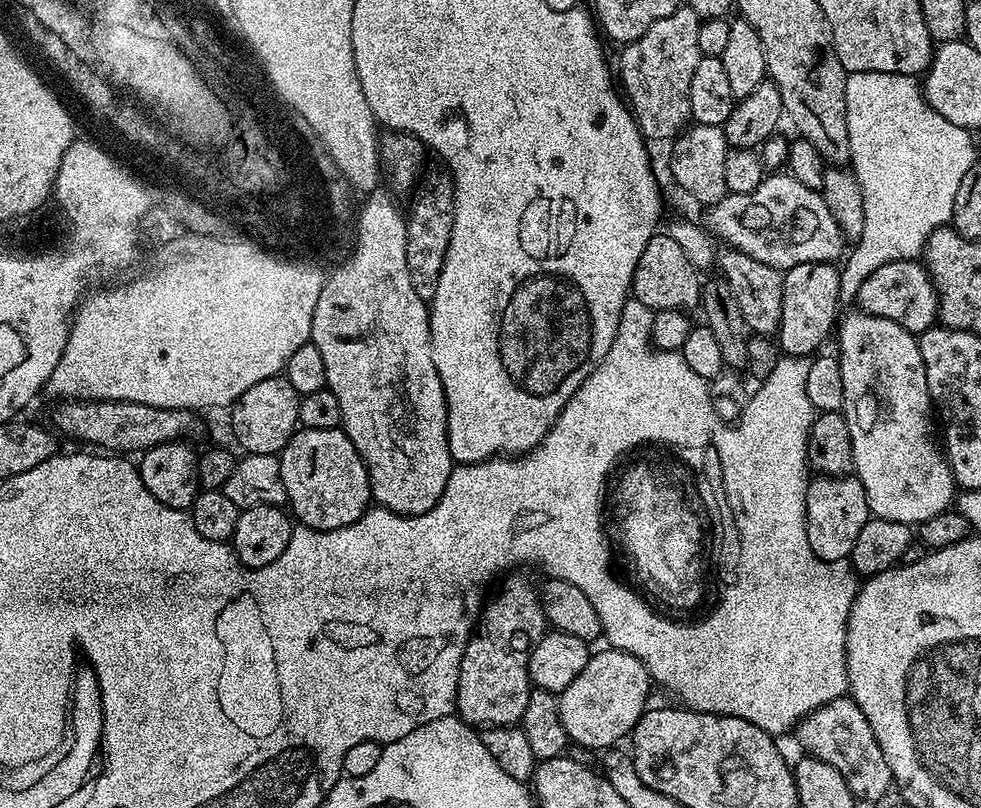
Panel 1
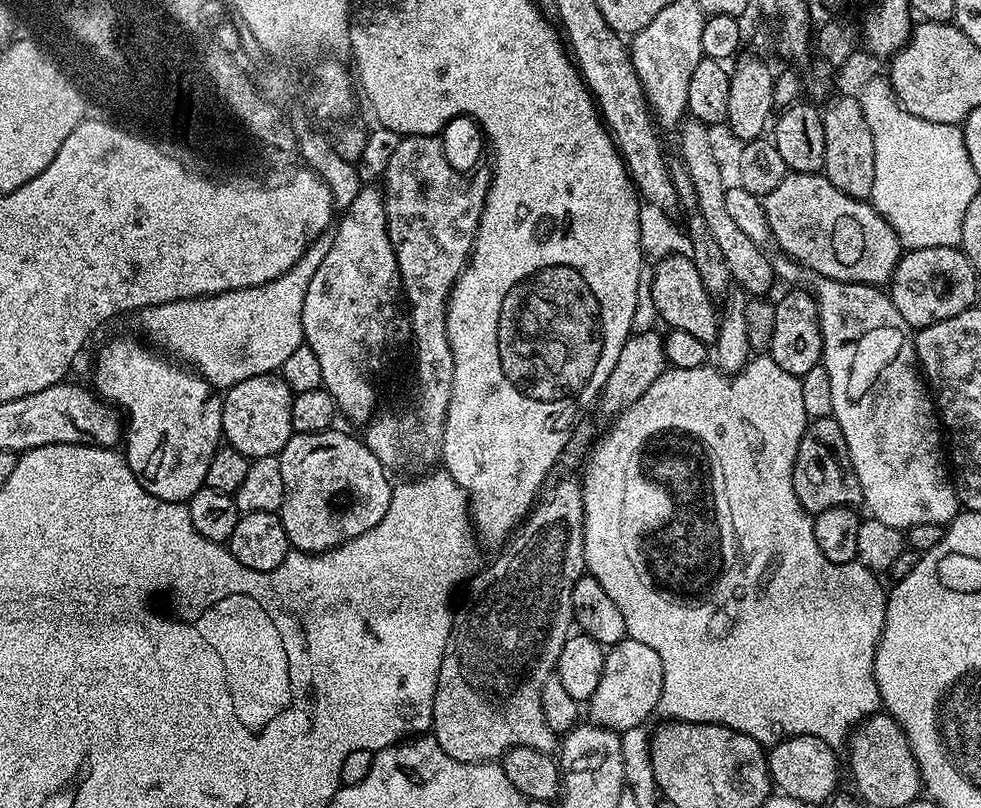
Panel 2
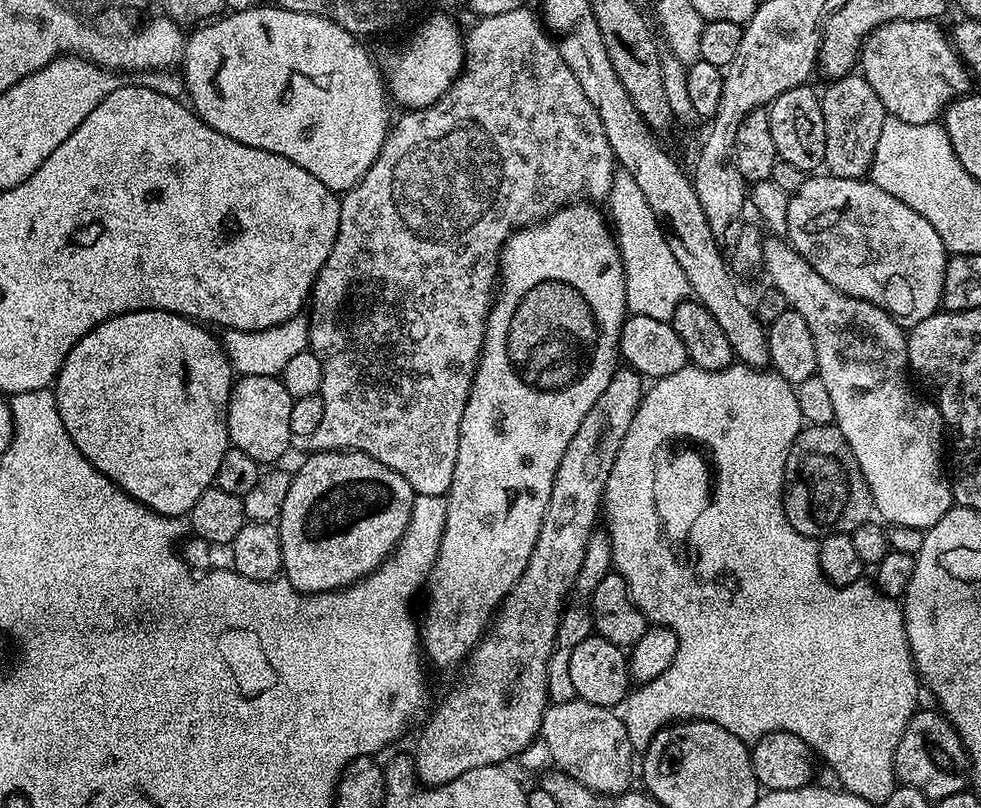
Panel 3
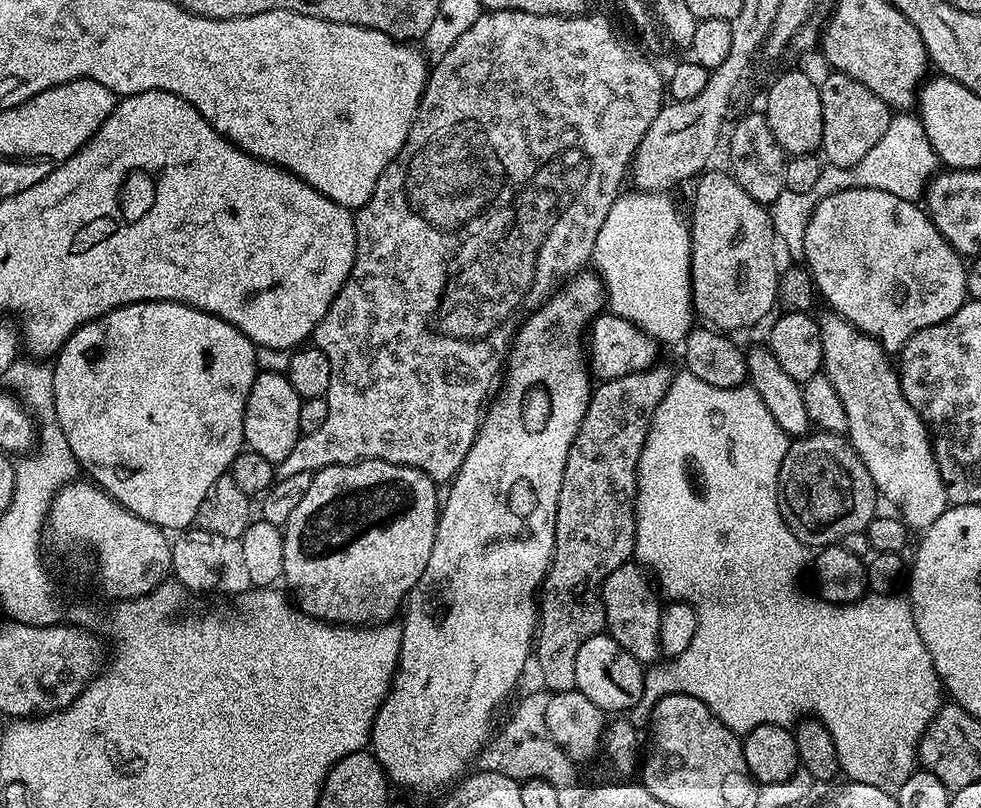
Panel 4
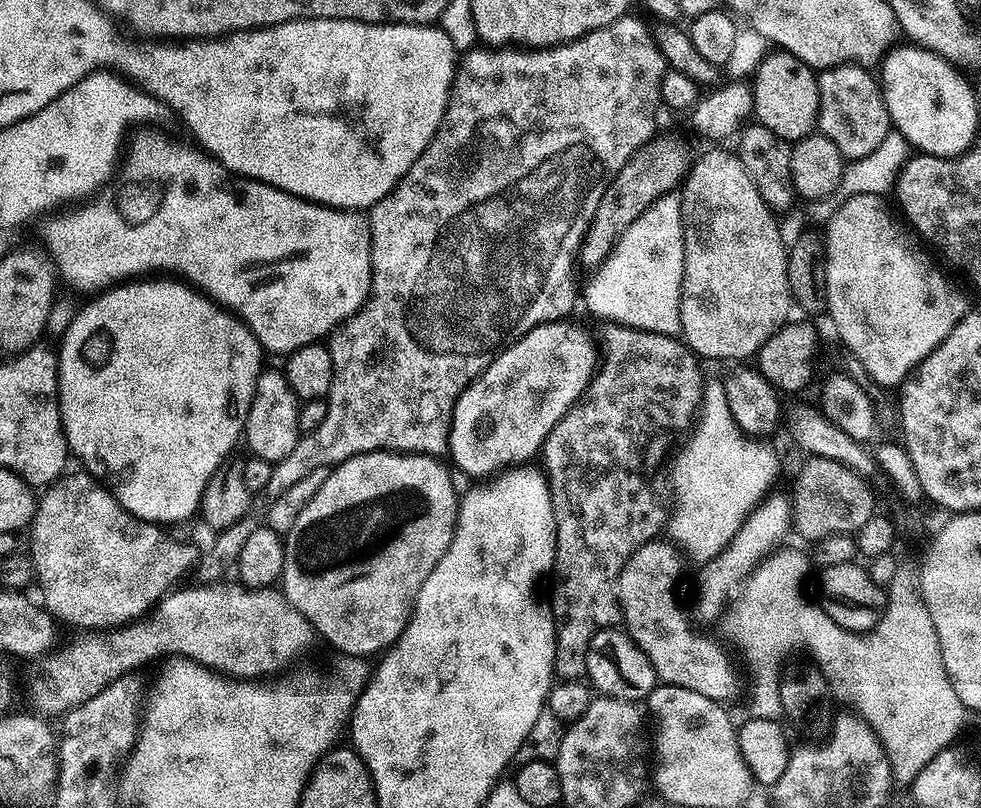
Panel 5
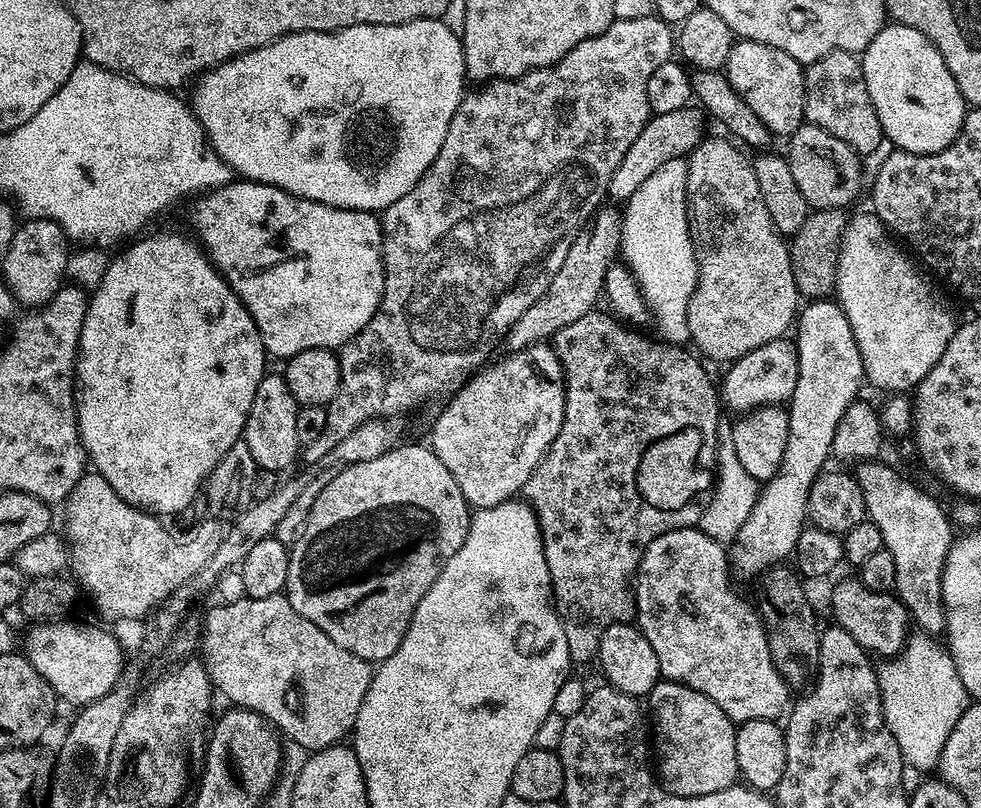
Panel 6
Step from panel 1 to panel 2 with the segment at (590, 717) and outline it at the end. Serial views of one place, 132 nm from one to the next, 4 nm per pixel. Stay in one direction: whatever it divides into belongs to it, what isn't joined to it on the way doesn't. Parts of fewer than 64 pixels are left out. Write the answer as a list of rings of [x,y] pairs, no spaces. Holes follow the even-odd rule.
[[[625,638],[605,651],[602,679],[586,708],[592,711],[591,719],[601,728],[621,733],[641,727],[645,723],[643,720],[659,709],[661,694],[662,658],[658,658],[657,652],[646,646],[646,642]]]

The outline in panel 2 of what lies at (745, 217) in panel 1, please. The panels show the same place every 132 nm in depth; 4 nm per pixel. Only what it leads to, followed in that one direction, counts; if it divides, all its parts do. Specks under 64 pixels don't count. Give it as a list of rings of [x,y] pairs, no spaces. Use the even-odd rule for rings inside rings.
[[[789,172],[775,190],[763,197],[762,203],[775,247],[780,247],[783,255],[797,260],[802,267],[847,284],[884,286],[891,281],[892,271],[902,255],[902,245],[896,232],[876,213],[868,200],[855,200],[850,198],[850,194],[842,194],[842,190],[822,174]]]

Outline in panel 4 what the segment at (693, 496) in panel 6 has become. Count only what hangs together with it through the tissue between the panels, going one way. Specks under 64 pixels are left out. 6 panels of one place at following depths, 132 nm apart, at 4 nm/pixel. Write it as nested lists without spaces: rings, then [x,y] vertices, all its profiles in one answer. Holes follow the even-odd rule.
[[[653,366],[644,372],[631,372],[625,376],[619,376],[616,380],[606,380],[595,385],[592,399],[588,401],[588,409],[578,426],[578,434],[568,451],[566,458],[566,470],[562,478],[562,490],[558,494],[558,510],[556,511],[556,550],[552,554],[552,562],[548,565],[548,575],[544,577],[542,595],[538,600],[538,631],[534,637],[534,664],[540,671],[539,682],[548,692],[574,692],[577,691],[576,675],[574,674],[574,662],[578,662],[578,650],[586,638],[601,635],[604,627],[604,603],[602,602],[601,588],[604,580],[618,570],[618,566],[629,563],[633,559],[636,550],[636,463],[640,460],[640,451],[644,445],[644,439],[648,436],[648,426],[652,422],[652,414],[660,405],[660,400],[666,394],[666,390],[672,384],[673,369]]]

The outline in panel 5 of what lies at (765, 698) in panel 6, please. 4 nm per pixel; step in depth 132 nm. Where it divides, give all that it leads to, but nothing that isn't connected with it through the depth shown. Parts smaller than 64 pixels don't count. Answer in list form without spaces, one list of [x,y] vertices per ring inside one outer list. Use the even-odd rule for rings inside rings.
[[[657,538],[642,545],[622,566],[616,579],[616,600],[620,603],[623,631],[650,658],[661,684],[682,686],[717,702],[726,702],[735,692],[736,682],[725,654],[708,636],[699,636],[689,617],[676,601],[682,556],[671,543]]]

